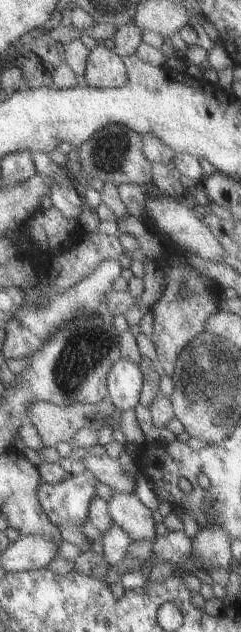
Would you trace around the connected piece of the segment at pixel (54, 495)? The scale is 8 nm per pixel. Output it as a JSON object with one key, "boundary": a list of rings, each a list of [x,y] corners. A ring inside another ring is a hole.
{"boundary":[[[86,470],[73,472],[58,484],[40,483],[38,502],[54,526],[71,523],[79,527],[88,520],[88,505],[96,496],[99,481]]]}

